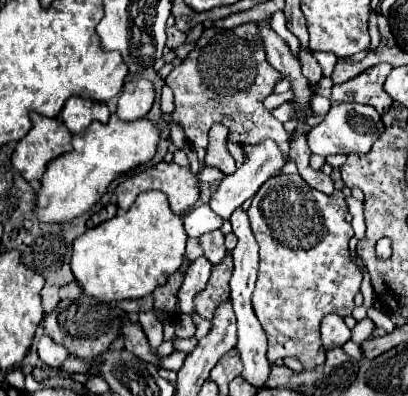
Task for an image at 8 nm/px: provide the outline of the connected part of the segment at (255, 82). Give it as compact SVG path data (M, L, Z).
M255 21L229 31L209 27L195 43L195 49L165 79L175 93L175 111L171 119L183 125L187 141L195 149L207 149L211 125L223 123L229 129L227 151L233 155L237 167L245 161L245 145L257 145L265 139L273 139L287 155L289 133L283 123L263 107L263 99L273 93L273 85L279 79L281 73L269 67L265 47L261 47L259 25Z

